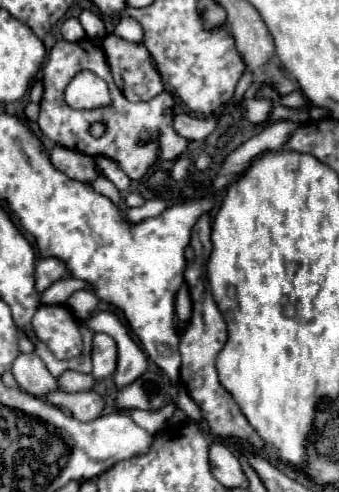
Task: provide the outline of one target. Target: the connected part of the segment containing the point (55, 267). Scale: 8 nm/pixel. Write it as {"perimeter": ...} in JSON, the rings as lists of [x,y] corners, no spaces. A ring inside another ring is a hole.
{"perimeter":[[[39,259],[37,267],[35,267],[35,289],[41,295],[45,289],[49,289],[49,285],[53,285],[55,281],[69,277],[67,267],[59,261],[59,259]]]}

